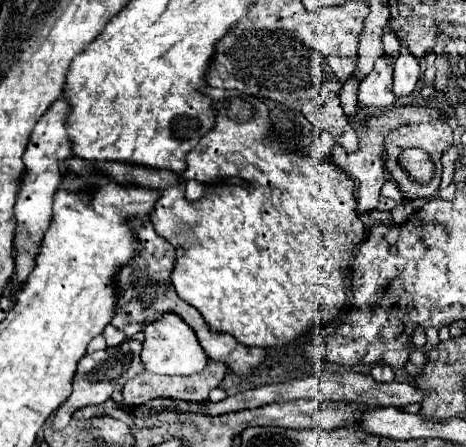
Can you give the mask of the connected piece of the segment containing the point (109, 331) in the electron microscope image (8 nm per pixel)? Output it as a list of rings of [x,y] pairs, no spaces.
[[[105,326],[105,330],[103,330],[103,334],[105,334],[105,338],[107,338],[107,344],[109,346],[115,346],[115,344],[121,344],[123,340],[125,340],[125,336],[119,332],[119,328],[115,328],[115,326]]]

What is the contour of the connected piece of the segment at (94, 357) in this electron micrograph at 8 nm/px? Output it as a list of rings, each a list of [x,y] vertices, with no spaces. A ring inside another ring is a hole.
[[[129,340],[129,342],[123,342],[121,350],[117,354],[109,354],[107,350],[99,350],[99,352],[91,352],[91,354],[85,354],[81,360],[79,360],[79,366],[77,366],[77,372],[73,376],[73,392],[71,396],[63,402],[63,406],[57,410],[55,418],[49,422],[49,426],[53,430],[63,430],[67,424],[69,424],[69,418],[75,410],[83,408],[83,406],[91,406],[91,404],[101,404],[105,400],[111,398],[111,394],[115,390],[121,390],[125,380],[127,378],[133,378],[137,376],[143,366],[139,362],[139,354],[141,354],[141,342],[135,342],[135,340]]]

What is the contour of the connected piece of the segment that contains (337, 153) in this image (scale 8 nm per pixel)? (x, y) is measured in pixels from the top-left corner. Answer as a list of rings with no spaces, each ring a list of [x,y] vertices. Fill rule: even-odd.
[[[393,106],[393,108],[387,108],[387,110],[383,110],[379,116],[371,116],[371,118],[365,118],[365,120],[361,120],[359,124],[357,124],[357,136],[359,136],[359,152],[347,152],[347,150],[343,150],[341,146],[335,146],[335,150],[333,150],[333,162],[339,166],[339,168],[343,168],[355,182],[357,182],[357,212],[359,214],[363,214],[363,212],[369,212],[369,210],[373,210],[377,204],[379,204],[379,190],[381,190],[381,186],[383,186],[383,172],[385,172],[385,148],[383,148],[383,138],[391,132],[391,130],[395,130],[395,128],[399,128],[399,126],[403,126],[403,124],[411,124],[411,122],[431,122],[431,120],[443,120],[447,114],[445,112],[441,112],[441,110],[437,110],[435,106]]]

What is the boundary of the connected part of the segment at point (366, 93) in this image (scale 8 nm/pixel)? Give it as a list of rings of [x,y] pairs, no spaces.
[[[381,56],[375,62],[373,72],[359,84],[357,100],[359,106],[375,106],[375,108],[387,108],[397,102],[397,98],[391,92],[393,84],[393,62],[387,56]]]

